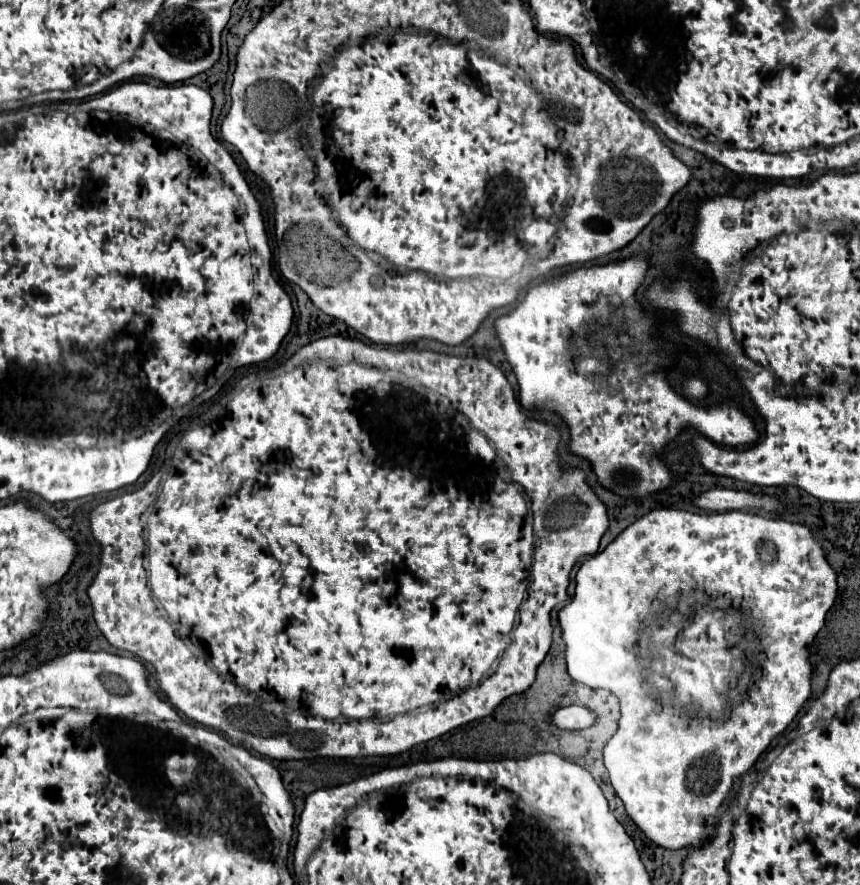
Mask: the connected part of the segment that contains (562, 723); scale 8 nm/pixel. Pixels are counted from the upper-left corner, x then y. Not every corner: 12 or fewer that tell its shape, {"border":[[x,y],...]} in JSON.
{"border":[[560,707],[552,725],[574,731],[586,729],[594,713],[586,707]]}

